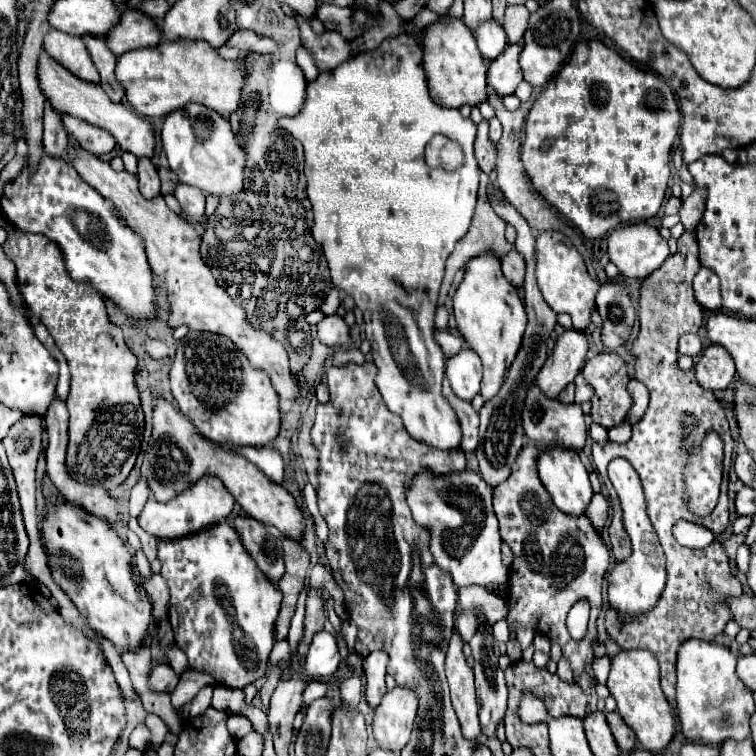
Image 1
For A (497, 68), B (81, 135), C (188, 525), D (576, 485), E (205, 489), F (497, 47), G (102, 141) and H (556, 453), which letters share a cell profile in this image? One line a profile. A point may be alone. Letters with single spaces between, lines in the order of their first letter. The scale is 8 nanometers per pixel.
A
B G
C E
D H
F

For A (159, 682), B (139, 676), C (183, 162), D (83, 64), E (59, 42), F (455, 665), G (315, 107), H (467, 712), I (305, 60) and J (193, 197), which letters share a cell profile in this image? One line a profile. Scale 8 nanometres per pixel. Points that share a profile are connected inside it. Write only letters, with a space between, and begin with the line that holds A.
A
B
C
D E
F H
G
I
J

